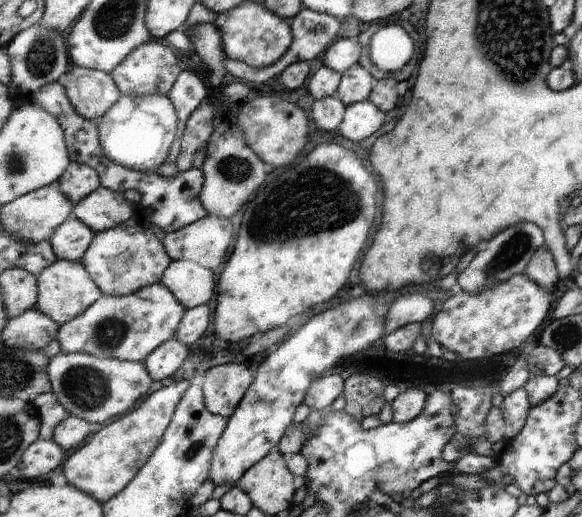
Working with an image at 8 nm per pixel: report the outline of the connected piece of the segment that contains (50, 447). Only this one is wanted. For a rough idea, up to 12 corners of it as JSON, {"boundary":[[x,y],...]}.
{"boundary":[[39,438],[27,448],[19,472],[25,480],[55,470],[65,448]]}

